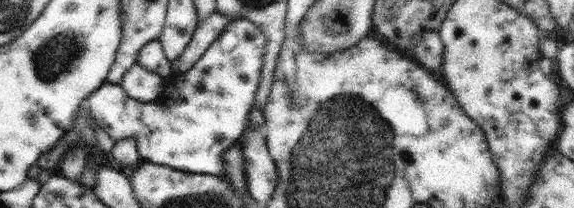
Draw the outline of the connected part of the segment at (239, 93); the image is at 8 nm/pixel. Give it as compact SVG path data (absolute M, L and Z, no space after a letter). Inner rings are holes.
M247 19L229 21L221 35L207 47L203 57L185 71L183 75L171 75L165 79L165 91L155 101L137 101L129 97L121 85L103 83L95 93L87 97L91 115L115 143L123 139L133 139L137 153L143 163L165 165L173 169L181 169L187 173L209 173L223 177L225 175L225 153L237 145L243 135L245 121L253 111L253 95L259 87L259 71L263 65L265 51L265 35Z

